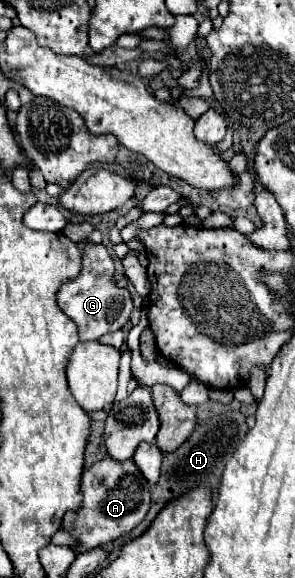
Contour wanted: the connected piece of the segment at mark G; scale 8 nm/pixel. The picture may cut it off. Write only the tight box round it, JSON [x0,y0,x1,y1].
[56,243,132,341]

